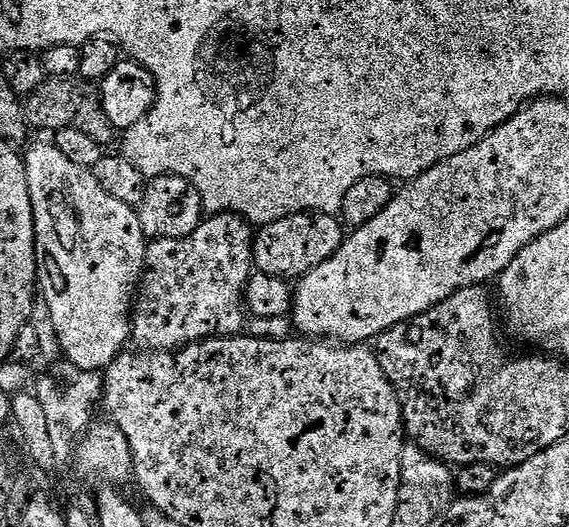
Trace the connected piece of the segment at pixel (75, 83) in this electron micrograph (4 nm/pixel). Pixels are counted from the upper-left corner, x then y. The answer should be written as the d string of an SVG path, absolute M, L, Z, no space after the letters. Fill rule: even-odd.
M80 75L55 76L47 78L39 90L27 97L23 104L25 119L37 128L50 128L50 133L56 134L60 128L76 126L103 146L109 146L115 135L112 122L107 118L101 101L101 89L96 83L82 80Z

